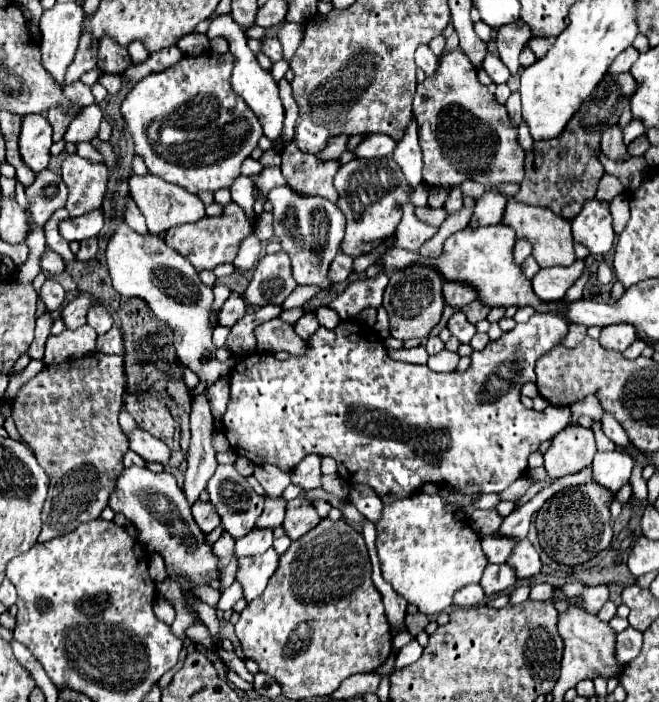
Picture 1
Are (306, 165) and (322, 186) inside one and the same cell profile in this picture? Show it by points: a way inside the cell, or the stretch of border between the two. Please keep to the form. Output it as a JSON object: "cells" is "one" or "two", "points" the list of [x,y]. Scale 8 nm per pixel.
{"cells":"one","points":[[315,175]]}

